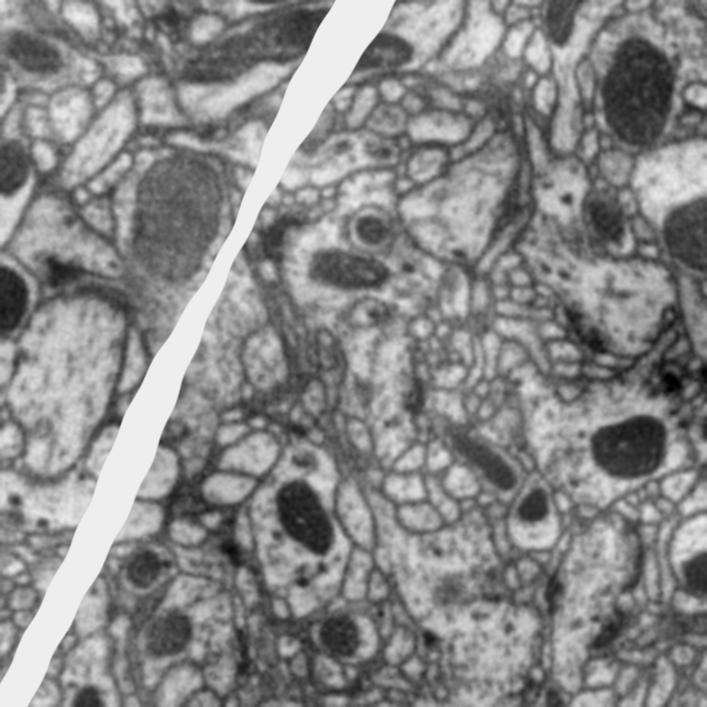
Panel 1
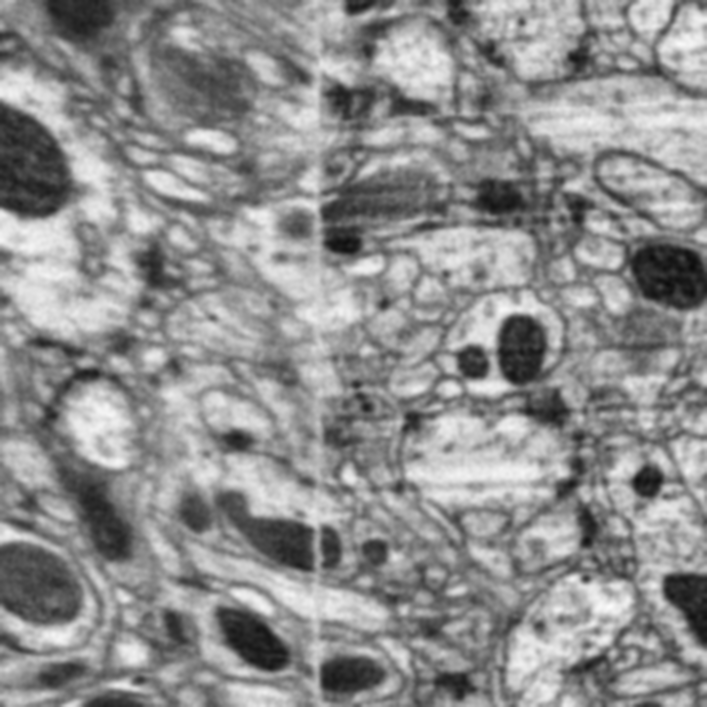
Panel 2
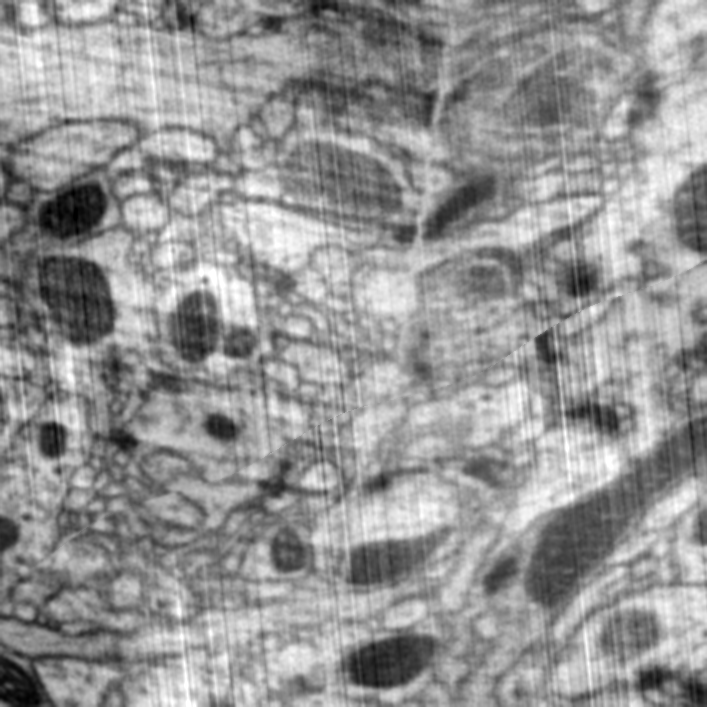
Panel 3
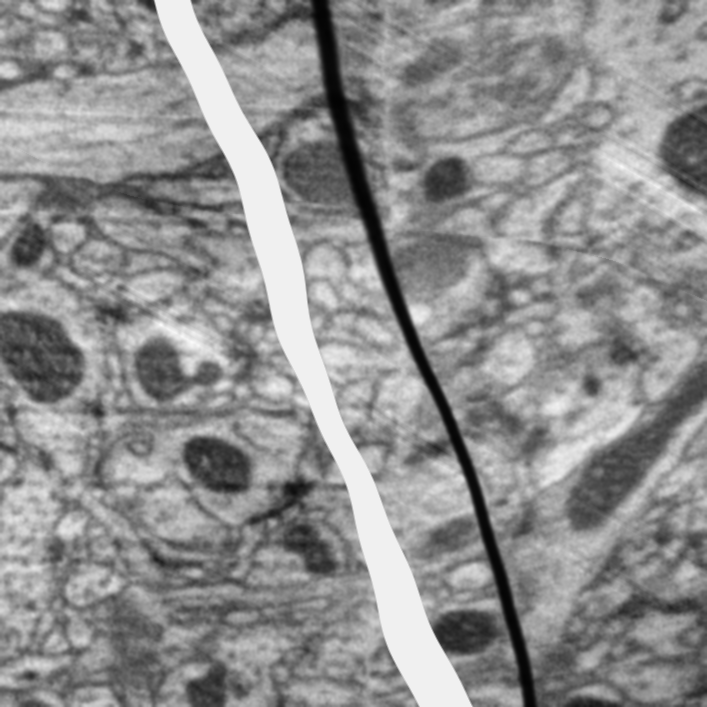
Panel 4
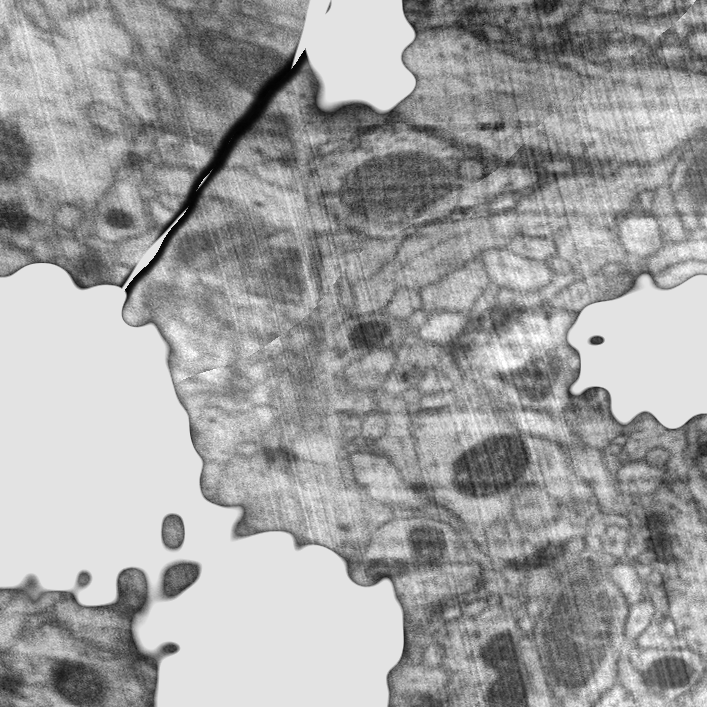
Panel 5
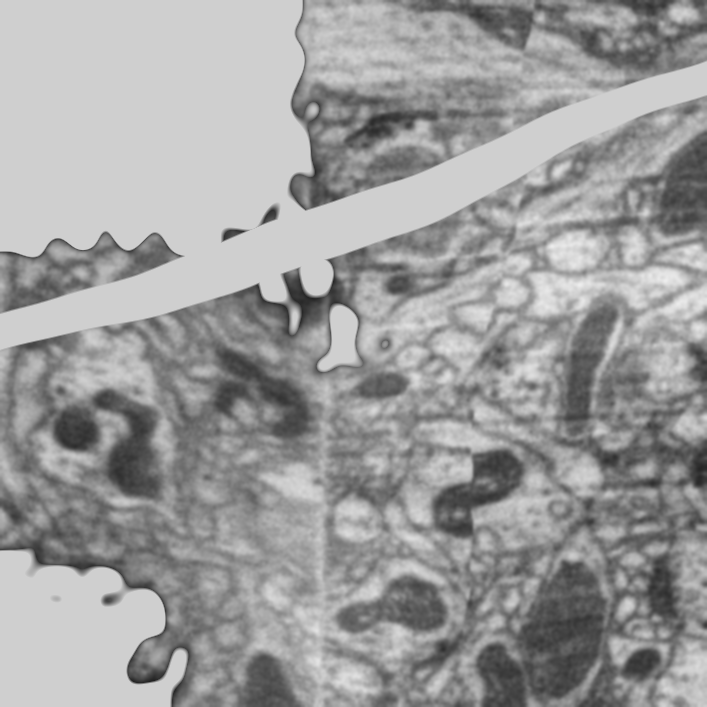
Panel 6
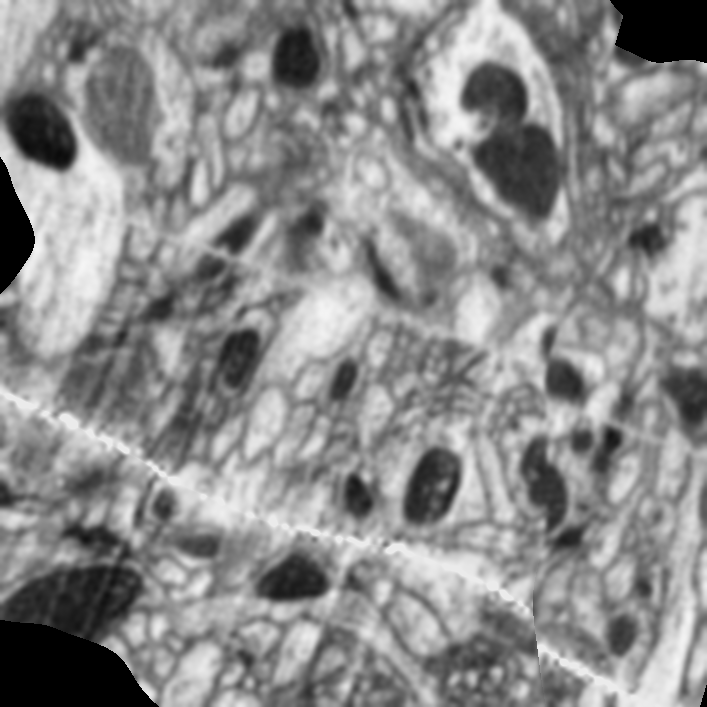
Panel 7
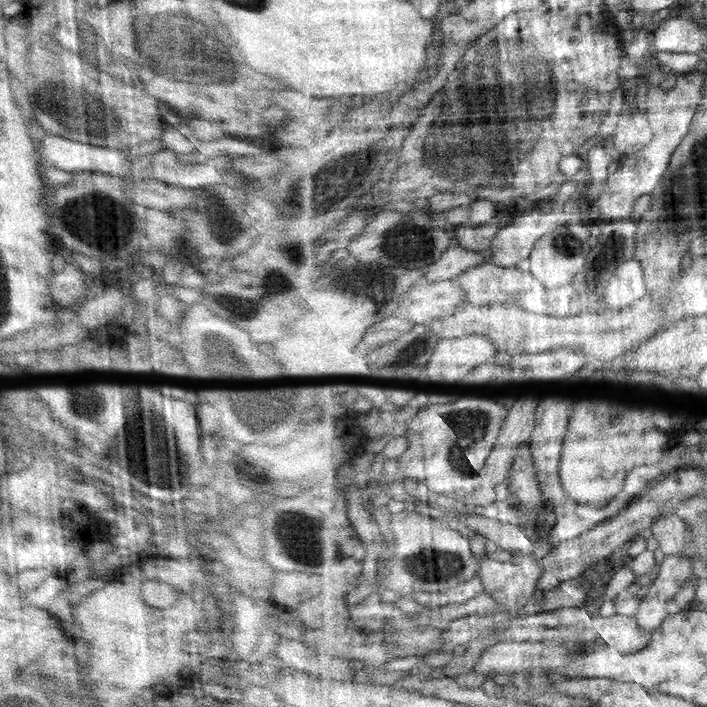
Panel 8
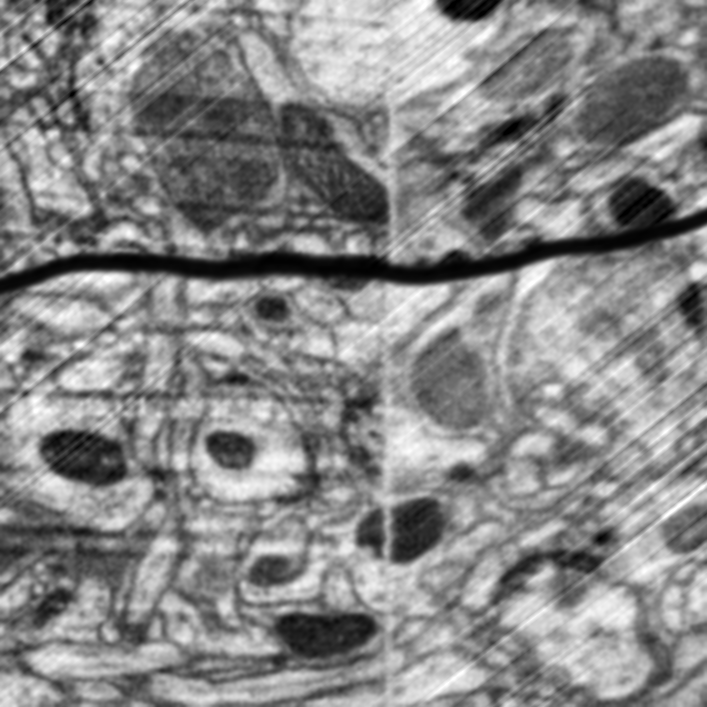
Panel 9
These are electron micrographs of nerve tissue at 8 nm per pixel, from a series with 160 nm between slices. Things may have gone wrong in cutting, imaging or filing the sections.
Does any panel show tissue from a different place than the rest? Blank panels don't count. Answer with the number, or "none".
1

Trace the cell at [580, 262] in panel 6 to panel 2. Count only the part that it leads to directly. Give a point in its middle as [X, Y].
[604, 255]

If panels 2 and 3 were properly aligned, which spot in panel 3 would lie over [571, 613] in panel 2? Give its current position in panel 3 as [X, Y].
[86, 584]

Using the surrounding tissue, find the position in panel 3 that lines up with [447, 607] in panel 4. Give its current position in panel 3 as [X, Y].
[372, 636]

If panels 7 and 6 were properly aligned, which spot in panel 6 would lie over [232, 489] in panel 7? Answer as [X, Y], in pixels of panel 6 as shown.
[541, 288]

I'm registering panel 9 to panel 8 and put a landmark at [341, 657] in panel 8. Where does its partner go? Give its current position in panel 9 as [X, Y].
[374, 655]

